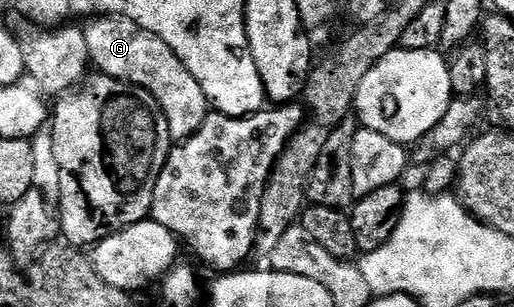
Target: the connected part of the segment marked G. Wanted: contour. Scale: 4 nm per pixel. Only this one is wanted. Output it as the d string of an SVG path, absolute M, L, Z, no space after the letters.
M97 16L88 25L84 31L90 63L97 66L100 73L151 92L159 108L163 108L163 116L167 116L167 128L174 143L184 142L202 126L211 112L207 96L203 88L199 88L199 80L187 72L183 60L179 60L179 56L175 56L159 36L120 16Z

